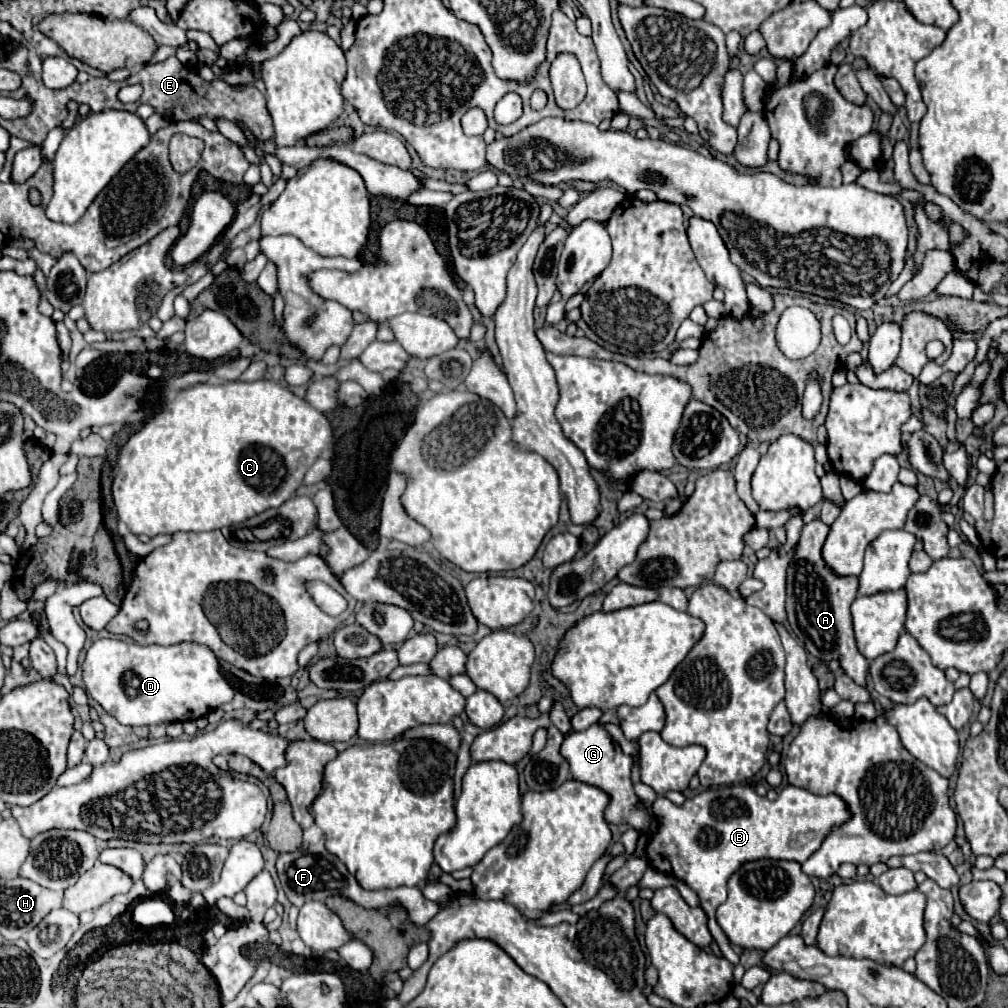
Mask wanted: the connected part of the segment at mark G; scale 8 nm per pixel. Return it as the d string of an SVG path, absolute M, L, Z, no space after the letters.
M556 702L554 708L550 710L550 720L554 726L558 726L562 730L562 734L566 734L566 738L560 746L560 754L570 764L572 780L592 784L610 796L610 804L606 806L606 812L604 812L604 818L608 824L628 824L628 826L636 828L638 832L646 832L652 824L652 816L636 806L638 796L634 794L632 780L630 780L630 772L632 772L632 764L634 764L632 758L620 750L620 746L610 738L606 728L600 724L592 724L584 732L570 732L572 730L570 718L566 716L564 708L558 708L558 704L560 702Z

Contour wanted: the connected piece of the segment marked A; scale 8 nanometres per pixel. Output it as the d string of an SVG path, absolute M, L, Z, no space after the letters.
M814 520L804 526L796 552L794 562L788 566L788 582L786 582L786 614L790 622L790 630L794 636L806 646L806 650L824 662L838 660L844 674L848 674L856 684L868 686L868 660L858 652L854 630L852 630L852 614L850 604L858 596L858 578L836 576L822 560L822 546L828 536L828 526L820 520Z

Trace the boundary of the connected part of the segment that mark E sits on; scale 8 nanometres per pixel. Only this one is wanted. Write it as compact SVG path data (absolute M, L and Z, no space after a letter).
M176 56L158 64L144 66L142 80L136 80L136 82L142 82L142 88L144 88L142 102L154 106L154 110L166 116L168 120L196 120L198 116L208 116L212 120L228 118L232 122L242 120L250 126L250 130L258 140L270 140L274 136L274 126L266 110L266 98L252 84L244 88L234 88L224 80L204 82L196 72L186 70L186 66Z

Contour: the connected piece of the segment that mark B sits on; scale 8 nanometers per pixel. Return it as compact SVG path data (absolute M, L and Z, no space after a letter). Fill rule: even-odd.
M718 786L718 788L702 790L700 794L694 796L694 834L680 834L680 832L688 830L690 822L692 822L692 808L688 804L676 806L670 800L666 800L664 796L658 796L652 804L652 812L660 822L658 830L662 834L654 834L650 838L650 842L646 844L648 862L652 864L654 870L682 880L698 894L702 910L708 916L708 930L710 930L712 938L718 942L722 954L734 965L740 962L740 957L734 954L734 950L730 950L730 942L714 918L716 908L726 900L728 878L748 860L776 858L776 860L794 860L794 862L802 864L810 854L814 854L820 848L822 840L832 830L832 826L838 826L850 818L846 802L842 798L838 798L836 794L816 796L816 794L812 794L804 788L796 788L796 786L786 786L774 802L770 802L766 796L758 796L750 786Z

